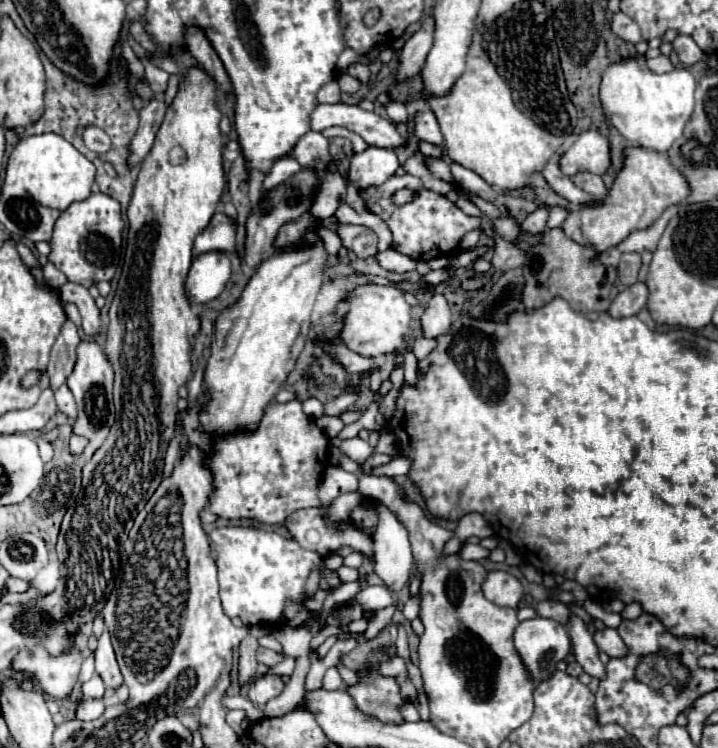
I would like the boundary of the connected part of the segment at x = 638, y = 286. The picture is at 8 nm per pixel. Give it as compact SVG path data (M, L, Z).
M634 283L616 295L608 313L614 317L632 317L646 305L646 299L648 287L644 283Z

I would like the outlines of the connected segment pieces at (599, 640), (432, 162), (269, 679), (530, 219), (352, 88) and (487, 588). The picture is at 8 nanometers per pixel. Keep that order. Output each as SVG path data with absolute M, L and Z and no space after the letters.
M608 627L594 633L594 643L598 645L600 651L604 651L610 657L622 657L628 651L626 645L624 645L624 641L620 639L618 631L616 629L608 629Z
M426 157L426 161L428 161L428 165L430 165L430 169L432 169L432 173L434 173L436 177L454 183L454 179L452 179L452 175L450 175L450 163L448 163L448 159L442 159L442 161L440 161L440 159Z
M264 675L262 679L250 683L248 697L256 707L262 707L268 699L278 697L282 693L282 689L284 689L284 683L278 675Z
M538 207L538 211L534 211L534 215L528 215L526 221L520 223L520 231L530 233L530 235L538 235L546 229L546 221L548 221L548 209Z
M342 75L342 77L338 79L338 83L340 83L340 91L350 93L350 95L360 89L360 81L354 79L354 77L350 77L350 75Z
M490 571L482 583L484 597L500 607L518 607L524 587L508 571Z

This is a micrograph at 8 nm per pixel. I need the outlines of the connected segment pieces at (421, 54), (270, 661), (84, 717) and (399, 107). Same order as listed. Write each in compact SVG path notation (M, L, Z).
M426 15L424 25L420 27L420 31L416 31L406 41L406 45L402 49L400 71L398 71L400 81L414 77L422 69L422 65L424 65L430 49L432 49L432 43L434 43L434 17Z
M260 649L258 651L258 663L264 663L264 665L272 667L280 661L284 661L284 657L280 657L280 653L276 653L276 651L270 651L270 649Z
M82 699L78 703L78 709L76 709L76 717L80 721L92 721L92 719L98 719L104 711L104 703L100 699Z
M390 99L384 109L386 109L386 115L388 115L394 123L396 123L396 121L408 121L408 113L406 113L404 103L400 103L400 101L396 101L396 99Z

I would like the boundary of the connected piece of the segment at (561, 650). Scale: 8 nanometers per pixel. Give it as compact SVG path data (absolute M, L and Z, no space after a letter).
M534 617L522 621L514 631L514 647L526 663L534 681L540 683L556 671L556 663L570 651L570 637L562 623L554 619Z

